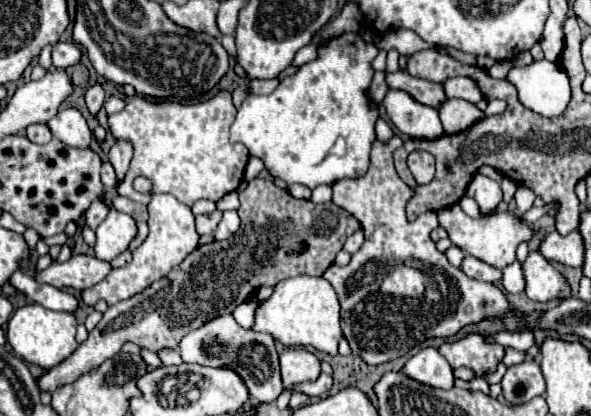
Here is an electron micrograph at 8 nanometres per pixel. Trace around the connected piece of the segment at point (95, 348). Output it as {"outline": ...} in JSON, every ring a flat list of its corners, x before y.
{"outline":[[260,179,248,183,248,187,240,193,240,229,236,231,236,237,230,237,226,241,212,241,204,243,198,249,194,249,178,267,174,267,166,277,154,281,148,289,142,293,120,301,106,309,102,321,88,333,88,339,60,365,48,369,36,383,40,391,54,393,62,385,74,383,80,375,92,371,94,367,102,365,106,359,120,353,120,347,126,341,136,343,142,349,160,351,160,349,176,349,180,339,202,327,202,323,208,323,210,319,218,315,232,313,240,303,248,301,262,285,274,285,282,279,296,277,296,275,322,275,332,263,336,253,342,249,348,235,360,229,360,223,346,213,344,209,336,207,334,203,316,205,306,199,294,199,288,191,274,185,272,179]]}

